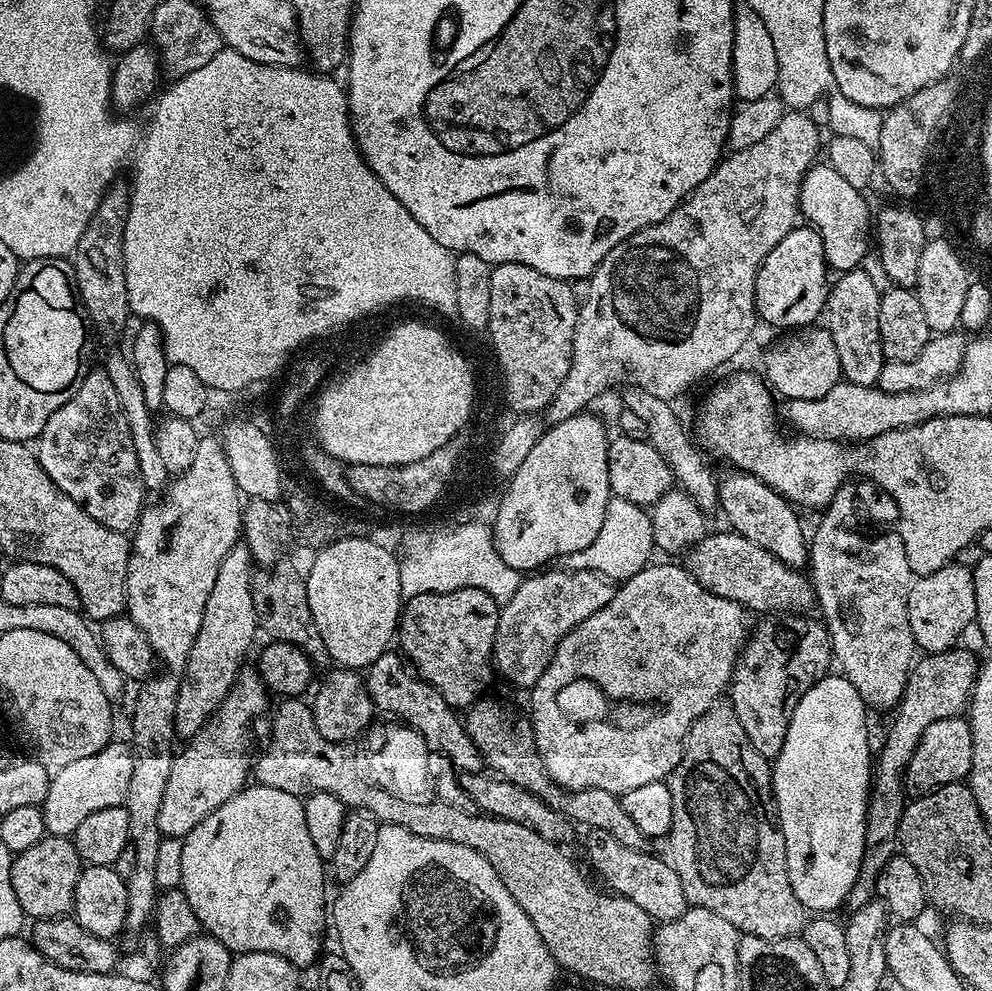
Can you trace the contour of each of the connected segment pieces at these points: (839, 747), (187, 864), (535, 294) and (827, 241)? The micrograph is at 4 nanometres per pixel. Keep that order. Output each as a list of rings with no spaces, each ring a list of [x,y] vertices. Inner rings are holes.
[[[843,674],[821,678],[794,706],[786,742],[771,761],[772,798],[782,838],[786,842],[786,870],[798,902],[812,914],[832,914],[843,905],[860,873],[866,842],[866,814],[874,783],[874,748],[868,745],[869,709]]]
[[[257,783],[245,786],[238,794],[234,794],[234,798],[222,802],[222,806],[218,806],[218,810],[211,812],[205,818],[204,823],[194,826],[194,830],[190,830],[190,834],[183,837],[181,844],[184,845],[180,848],[180,881],[178,884],[186,894],[190,906],[196,911],[200,927],[207,935],[222,942],[222,946],[226,946],[228,951],[233,954],[242,952],[278,954],[289,960],[297,970],[311,969],[315,965],[322,955],[320,939],[324,936],[324,920],[326,924],[326,900],[324,904],[324,872],[326,876],[326,868],[325,865],[324,868],[320,865],[323,864],[321,863],[322,857],[318,854],[318,850],[314,850],[314,841],[306,830],[306,814],[301,797],[286,794],[286,790],[274,790],[270,786],[262,786]]]
[[[518,262],[495,265],[490,279],[490,316],[486,335],[492,339],[492,352],[496,355],[494,364],[503,380],[503,403],[512,407],[516,414],[543,413],[554,394],[558,394],[558,386],[562,386],[572,365],[574,330],[580,313],[572,285],[567,280],[550,278],[550,274],[542,274],[542,270]]]
[[[818,162],[816,164],[814,164],[811,168],[809,168],[808,172],[806,175],[804,175],[803,181],[802,183],[800,183],[800,190],[797,193],[797,196],[799,198],[799,202],[800,202],[800,211],[799,213],[804,216],[806,219],[805,221],[808,221],[818,232],[819,236],[822,238],[823,240],[823,253],[826,254],[826,260],[828,262],[829,267],[836,272],[839,273],[843,273],[843,272],[847,272],[849,270],[852,270],[856,267],[859,267],[866,259],[868,254],[866,254],[867,250],[868,250],[868,244],[869,244],[869,248],[870,248],[870,243],[872,240],[872,234],[871,234],[871,230],[872,230],[872,212],[870,210],[868,210],[868,204],[865,200],[865,198],[863,197],[864,194],[861,193],[861,191],[854,187],[851,186],[850,182],[847,182],[846,178],[840,177],[838,175],[838,172],[836,170],[834,170],[832,167],[830,167],[826,162]]]

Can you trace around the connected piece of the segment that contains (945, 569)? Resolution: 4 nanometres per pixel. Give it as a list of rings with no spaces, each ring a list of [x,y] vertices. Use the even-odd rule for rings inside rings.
[[[960,563],[947,564],[942,566],[942,570],[934,570],[934,574],[913,579],[908,595],[908,617],[916,647],[921,653],[942,652],[957,647],[967,624],[976,619],[972,568]]]

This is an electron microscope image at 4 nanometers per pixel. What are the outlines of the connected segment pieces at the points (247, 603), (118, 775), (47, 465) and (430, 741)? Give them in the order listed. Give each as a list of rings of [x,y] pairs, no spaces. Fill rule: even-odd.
[[[238,542],[227,552],[226,558],[222,558],[222,566],[218,566],[218,578],[214,578],[210,598],[206,598],[206,610],[202,610],[198,638],[194,638],[194,646],[190,646],[190,658],[180,678],[174,706],[174,732],[179,739],[181,736],[181,741],[193,740],[204,729],[242,671],[240,663],[258,633],[254,614],[256,600],[252,597],[253,575],[252,553],[246,544]]]
[[[109,742],[102,750],[98,750],[98,754],[90,754],[90,758],[78,758],[78,762],[70,762],[70,766],[62,766],[51,773],[42,805],[47,835],[71,837],[88,815],[110,806],[123,805],[126,790],[130,790],[130,774],[134,774],[134,758],[127,743],[116,743]]]
[[[102,370],[90,372],[79,381],[70,401],[47,419],[42,434],[36,439],[35,454],[47,476],[72,501],[82,505],[92,518],[102,522],[108,529],[127,533],[139,520],[144,506],[142,498],[146,496],[140,481],[137,452],[134,450],[133,438],[130,437],[130,426],[126,423],[121,402],[118,401],[109,376]]]
[[[385,651],[366,668],[366,683],[373,705],[379,711],[381,708],[384,712],[397,712],[403,723],[423,736],[430,752],[446,756],[461,773],[479,773],[483,769],[483,756],[469,738],[459,713],[449,706],[437,688],[417,678],[413,669],[395,651]]]

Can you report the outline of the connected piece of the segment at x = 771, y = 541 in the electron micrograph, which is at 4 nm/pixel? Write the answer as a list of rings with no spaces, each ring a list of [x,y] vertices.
[[[728,470],[724,477],[719,477],[718,485],[718,508],[724,511],[731,531],[750,538],[750,542],[762,546],[762,550],[770,550],[770,554],[786,562],[786,566],[803,569],[809,563],[809,537],[806,532],[804,536],[804,528],[800,525],[801,513],[784,497],[749,472]]]

